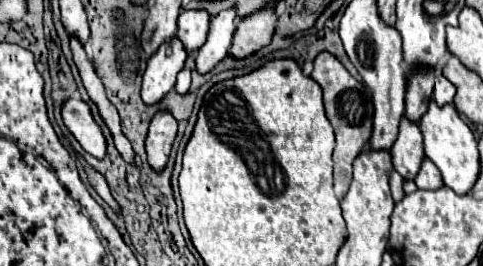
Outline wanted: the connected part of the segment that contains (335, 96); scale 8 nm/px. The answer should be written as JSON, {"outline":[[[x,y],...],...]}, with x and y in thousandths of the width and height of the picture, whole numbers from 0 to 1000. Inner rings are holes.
{"outline":[[[667,192],[650,222],[650,267],[642,282],[654,297],[654,312],[671,342],[671,402],[675,432],[692,477],[696,500],[696,560],[692,560],[692,726],[700,748],[708,748],[720,726],[725,680],[729,680],[729,605],[733,590],[754,560],[754,545],[766,530],[770,508],[770,432],[774,395],[762,357],[762,335],[754,312],[737,305],[716,252],[679,192]]]}

